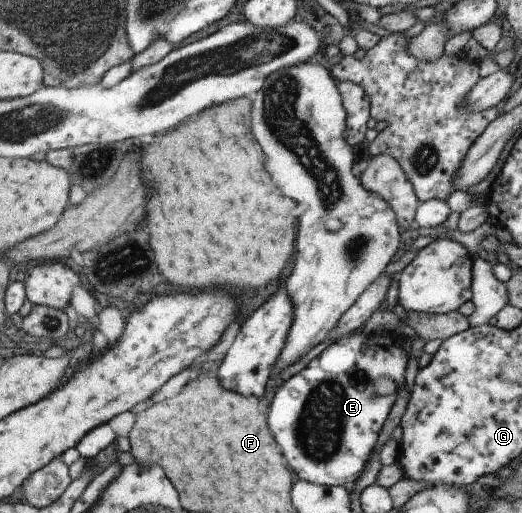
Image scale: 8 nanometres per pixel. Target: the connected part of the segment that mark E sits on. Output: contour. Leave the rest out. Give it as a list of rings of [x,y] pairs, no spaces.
[[[365,335],[345,336],[330,345],[324,352],[298,374],[293,376],[278,391],[273,400],[269,422],[275,437],[301,480],[325,484],[326,486],[348,486],[355,483],[355,479],[363,473],[369,453],[379,439],[379,433],[385,419],[393,407],[396,394],[377,395],[375,381],[383,377],[391,377],[401,388],[405,385],[405,365],[407,357],[403,349],[391,342],[387,337]]]

